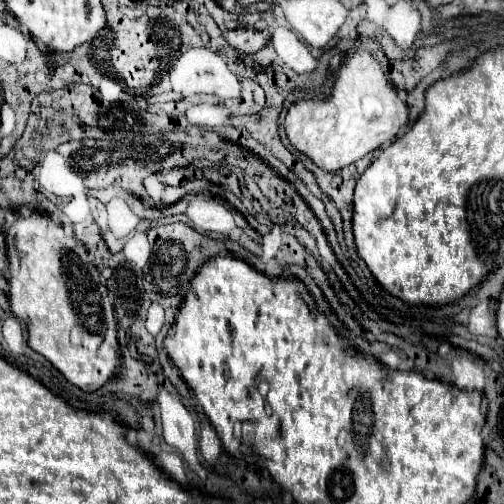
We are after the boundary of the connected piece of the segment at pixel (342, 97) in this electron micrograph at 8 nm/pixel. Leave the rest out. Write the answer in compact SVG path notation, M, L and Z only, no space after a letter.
M367 51L347 55L333 83L333 95L327 101L299 101L285 117L289 143L307 155L323 171L339 171L367 153L387 145L407 123L409 109L397 97L381 65Z

